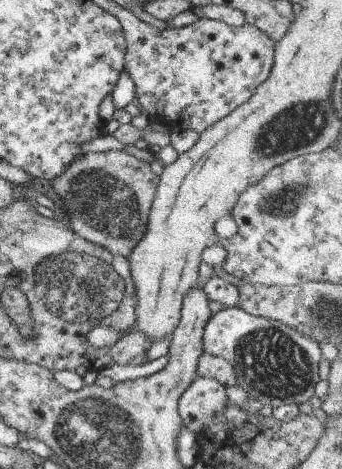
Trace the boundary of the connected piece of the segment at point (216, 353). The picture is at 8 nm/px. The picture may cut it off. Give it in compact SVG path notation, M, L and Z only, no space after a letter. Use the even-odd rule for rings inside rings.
M238 306L223 309L213 308L211 318L206 322L202 332L203 352L214 357L222 358L232 366L235 385L244 390L252 399L262 404L276 407L282 403L303 403L314 393L315 384L319 381L317 366L322 359L316 335L303 333L300 330L285 326L279 321L263 317L254 317L241 310Z

